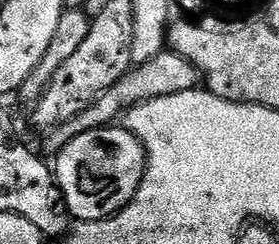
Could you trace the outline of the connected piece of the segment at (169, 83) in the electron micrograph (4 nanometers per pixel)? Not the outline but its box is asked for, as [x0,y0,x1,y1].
[43,49,200,157]

